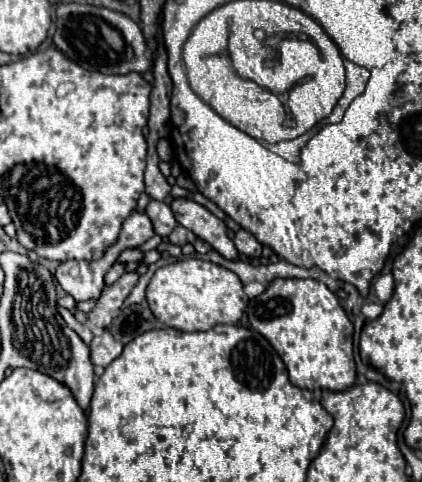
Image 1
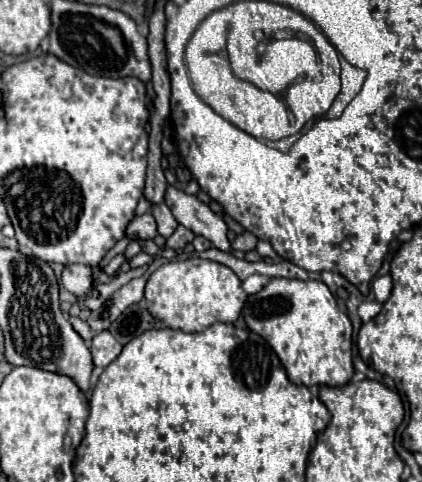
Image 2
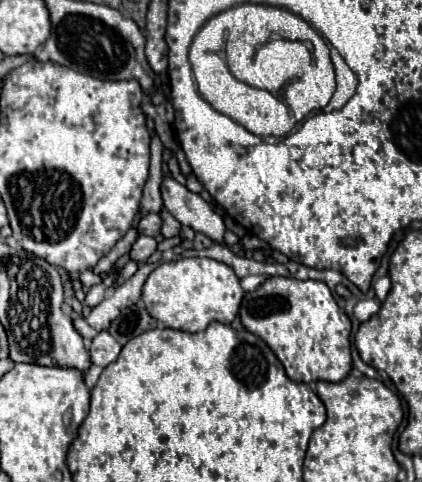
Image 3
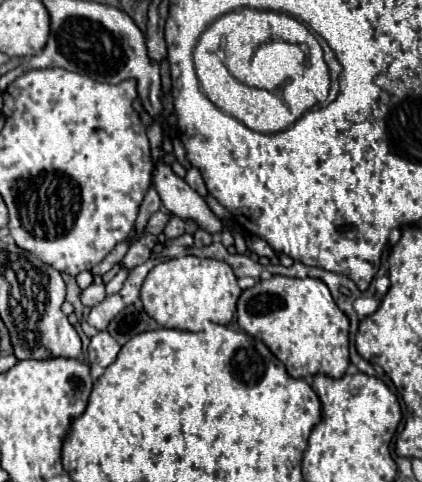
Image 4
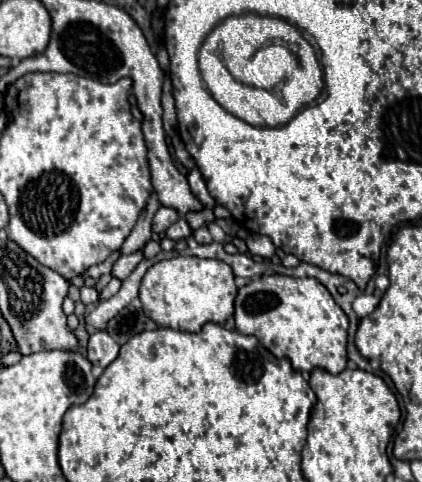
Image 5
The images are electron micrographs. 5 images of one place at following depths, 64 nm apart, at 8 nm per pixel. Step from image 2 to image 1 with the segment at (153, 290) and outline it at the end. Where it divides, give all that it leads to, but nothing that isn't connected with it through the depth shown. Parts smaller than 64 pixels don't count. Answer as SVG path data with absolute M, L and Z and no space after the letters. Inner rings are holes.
M188 258L158 268L148 284L146 300L152 314L162 324L184 332L208 330L216 324L236 324L248 306L248 296L242 290L242 282L232 270L198 258Z

